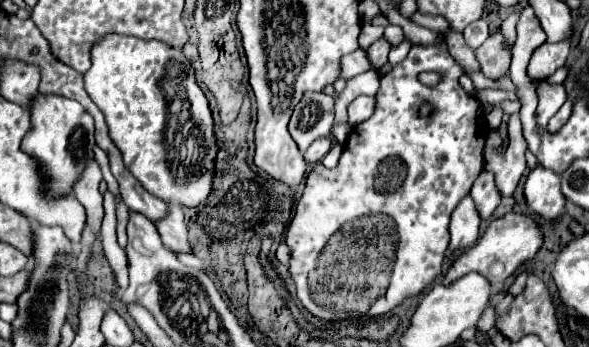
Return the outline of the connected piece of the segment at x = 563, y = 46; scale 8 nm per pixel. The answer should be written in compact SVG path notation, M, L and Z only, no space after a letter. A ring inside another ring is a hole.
M569 40L557 42L557 44L541 44L535 52L533 58L529 62L529 76L533 80L543 80L549 78L557 68L561 68L569 56Z

